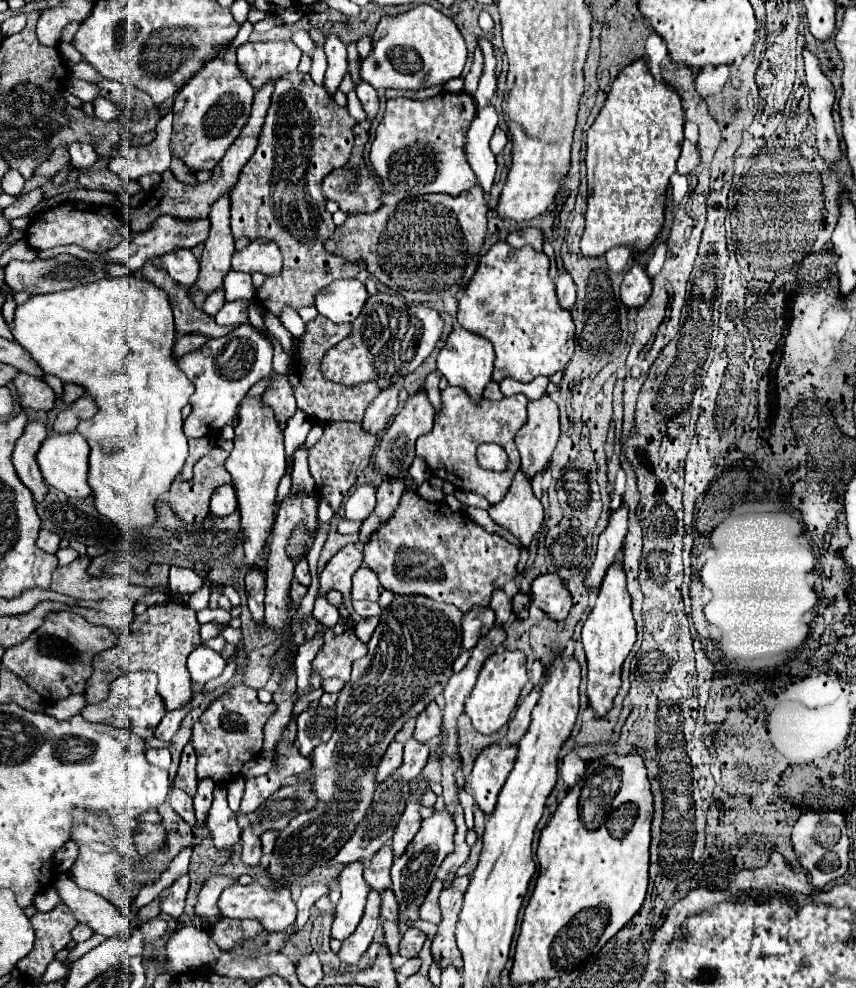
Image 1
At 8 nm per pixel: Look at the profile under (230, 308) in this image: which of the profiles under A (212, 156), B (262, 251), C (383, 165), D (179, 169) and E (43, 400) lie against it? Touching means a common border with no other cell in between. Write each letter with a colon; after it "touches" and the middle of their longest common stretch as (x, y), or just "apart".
A: apart
B: apart
C: apart
D: apart
E: apart

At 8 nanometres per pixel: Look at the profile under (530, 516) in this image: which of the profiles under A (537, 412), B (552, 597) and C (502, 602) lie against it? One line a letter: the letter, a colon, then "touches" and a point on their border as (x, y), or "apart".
A: touches (524, 475)
B: apart
C: apart

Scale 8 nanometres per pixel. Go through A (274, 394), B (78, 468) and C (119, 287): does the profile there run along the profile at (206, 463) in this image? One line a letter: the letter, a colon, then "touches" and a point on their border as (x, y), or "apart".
A: apart
B: apart
C: touches (171, 485)

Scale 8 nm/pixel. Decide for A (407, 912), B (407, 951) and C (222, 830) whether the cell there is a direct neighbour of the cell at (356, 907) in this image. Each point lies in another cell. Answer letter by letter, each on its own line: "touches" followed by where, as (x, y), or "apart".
A: apart
B: apart
C: apart

